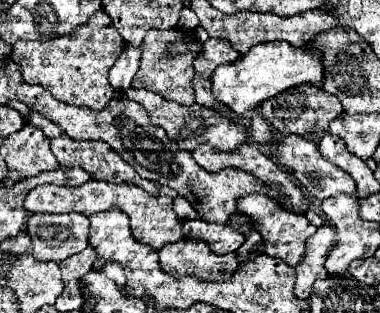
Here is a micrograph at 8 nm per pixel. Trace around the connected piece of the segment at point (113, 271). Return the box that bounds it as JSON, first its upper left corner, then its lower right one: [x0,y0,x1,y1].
[100,263,126,293]

